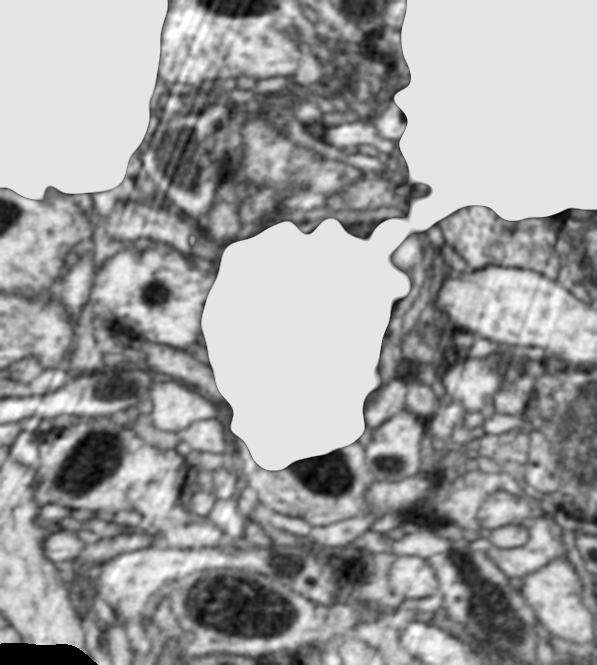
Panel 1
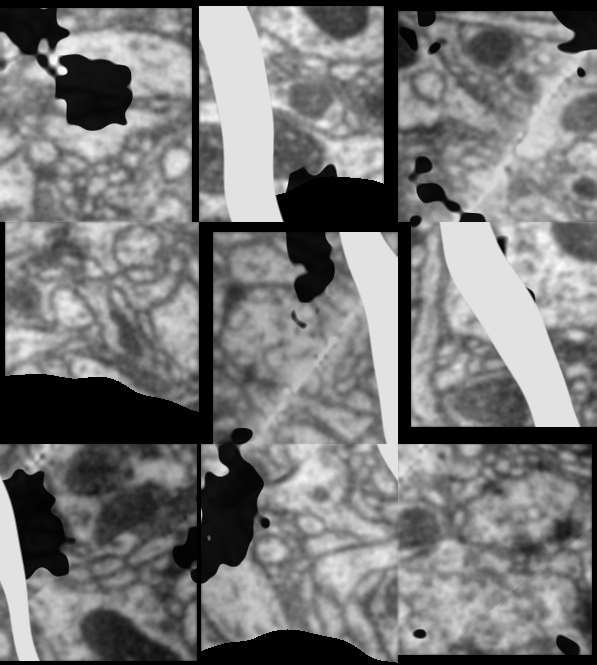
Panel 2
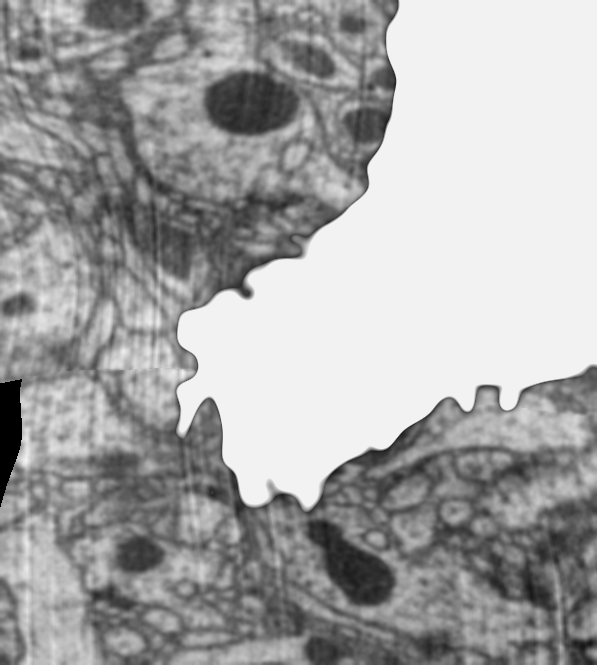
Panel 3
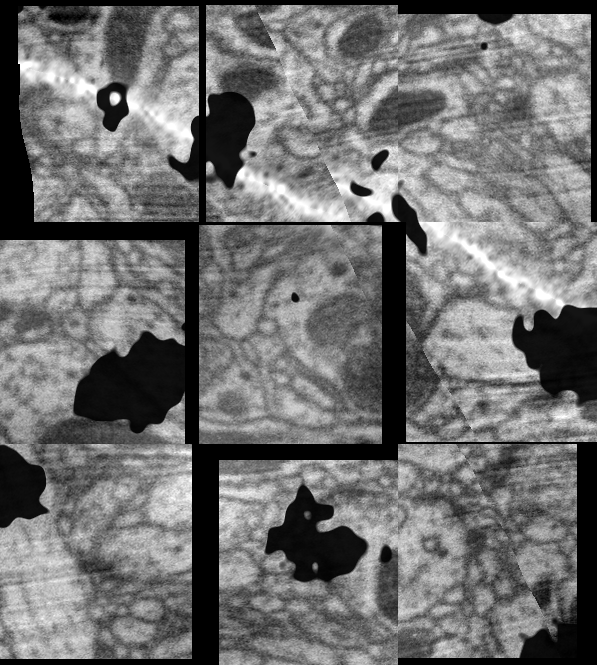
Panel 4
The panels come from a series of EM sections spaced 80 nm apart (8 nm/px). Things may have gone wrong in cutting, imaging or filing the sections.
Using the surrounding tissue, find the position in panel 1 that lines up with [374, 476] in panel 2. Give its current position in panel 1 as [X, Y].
[208, 472]

